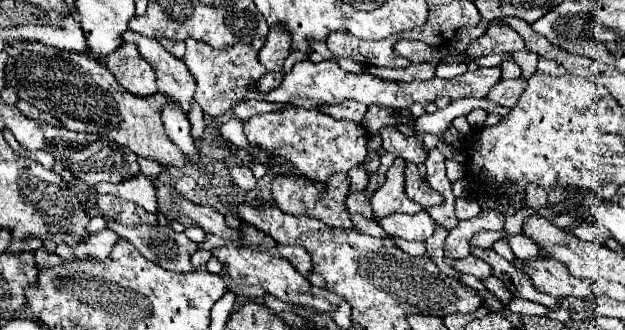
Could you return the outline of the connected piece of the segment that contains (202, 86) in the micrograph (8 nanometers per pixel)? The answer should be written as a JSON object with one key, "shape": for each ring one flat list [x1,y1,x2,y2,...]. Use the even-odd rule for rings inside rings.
{"shape":[[185,40,185,44,187,44,187,52,183,56,183,62,187,64,189,72,197,82,195,100,201,106,201,110,209,116,223,116,233,106,237,106,237,102,245,100,249,88,255,86,261,80,261,76,267,72,259,64,257,52,251,48,251,44,229,46,229,50,217,50,197,40]]}

